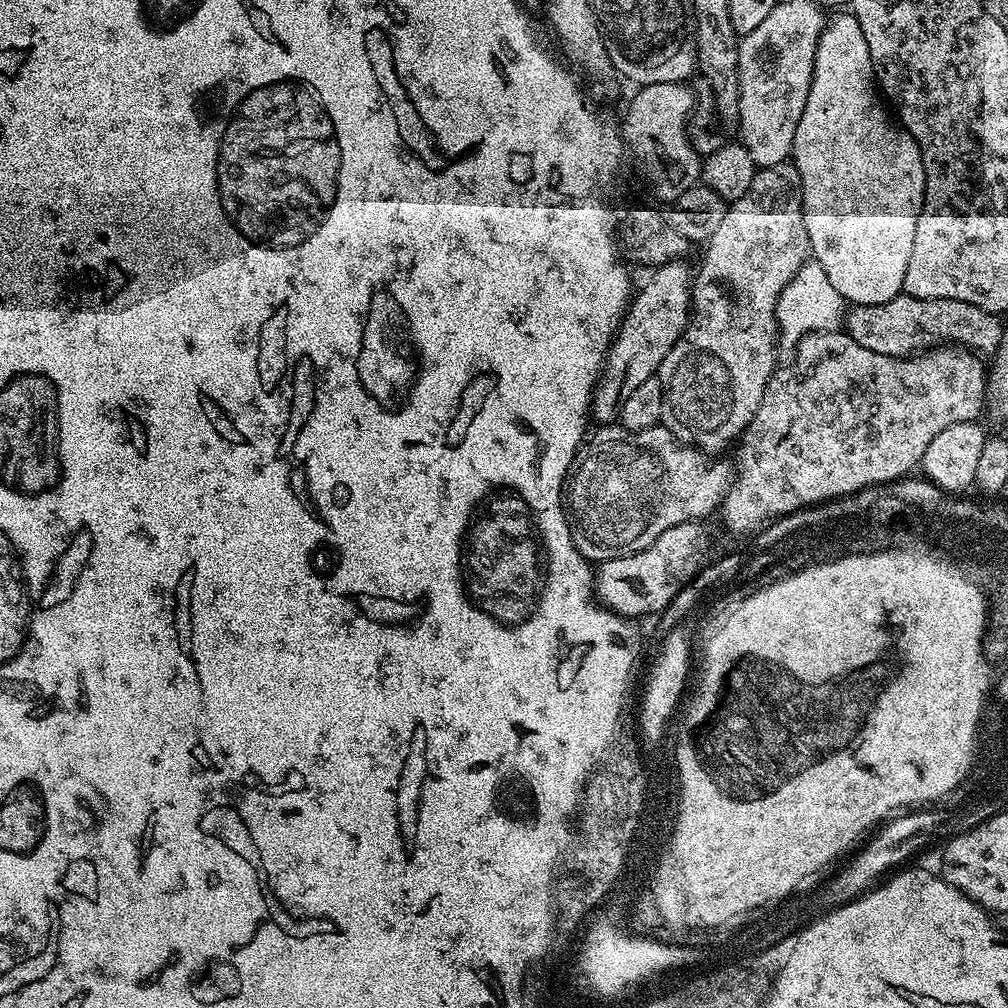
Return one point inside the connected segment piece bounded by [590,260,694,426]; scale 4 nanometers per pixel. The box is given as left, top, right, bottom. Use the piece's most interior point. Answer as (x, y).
(659, 312)

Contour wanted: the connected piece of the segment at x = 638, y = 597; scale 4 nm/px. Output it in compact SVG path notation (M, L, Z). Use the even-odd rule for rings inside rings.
M700 522L670 526L646 550L622 558L601 560L594 572L594 596L604 607L625 618L652 616L670 606L672 599L691 585L704 559L704 527Z

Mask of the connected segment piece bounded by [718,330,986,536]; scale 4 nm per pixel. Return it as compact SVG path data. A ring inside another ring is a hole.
M847 331L835 332L807 332L800 339L796 351L791 353L789 364L781 363L772 373L770 382L762 394L762 402L739 437L740 449L734 459L734 475L728 493L724 495L724 502L718 509L718 516L724 519L724 524L736 536L756 534L765 525L769 525L782 516L789 516L800 508L824 504L828 500L837 500L841 496L853 496L863 488L874 487L876 484L891 484L900 477L907 477L919 465L920 459L926 454L926 446L937 434L942 434L946 426L954 426L958 422L979 421L984 412L984 386L986 383L986 364L971 348L961 348L954 344L946 344L929 348L923 354L914 356L887 356L874 354L874 350L866 350L866 346L858 346L854 338Z

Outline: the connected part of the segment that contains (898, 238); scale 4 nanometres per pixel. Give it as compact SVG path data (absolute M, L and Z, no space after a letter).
M844 10L825 23L818 38L810 94L806 94L806 110L798 118L798 130L794 130L790 160L802 182L811 255L826 270L834 290L852 306L890 302L890 298L903 293L910 250L914 250L914 230L924 205L926 170L920 147L890 112L888 117L887 111L874 79L870 46L866 46L862 26L851 11Z

